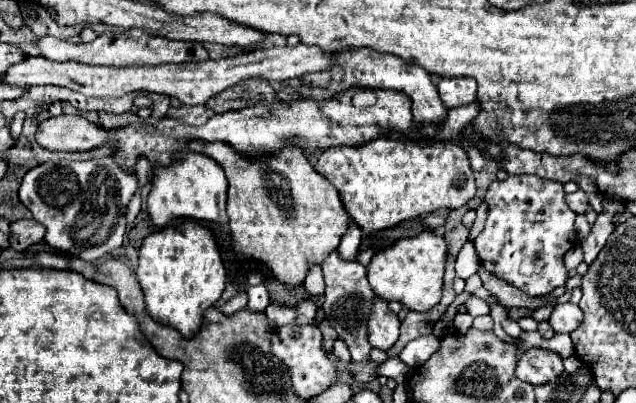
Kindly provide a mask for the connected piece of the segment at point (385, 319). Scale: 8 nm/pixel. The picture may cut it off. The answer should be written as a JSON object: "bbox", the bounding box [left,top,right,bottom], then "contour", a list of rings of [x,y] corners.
{"bbox":[368,296,400,350],"contour":[[[376,296],[372,300],[368,316],[368,342],[380,350],[388,350],[396,342],[400,328],[398,314],[394,314],[388,304],[388,300]]]}

